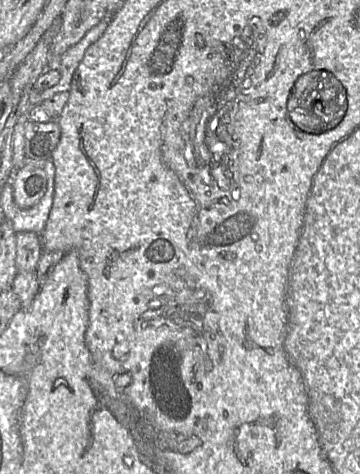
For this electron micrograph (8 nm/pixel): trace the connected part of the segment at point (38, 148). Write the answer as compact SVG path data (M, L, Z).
M54 120L49 122L27 121L24 127L25 156L34 160L50 159L60 140L60 133L60 126Z

